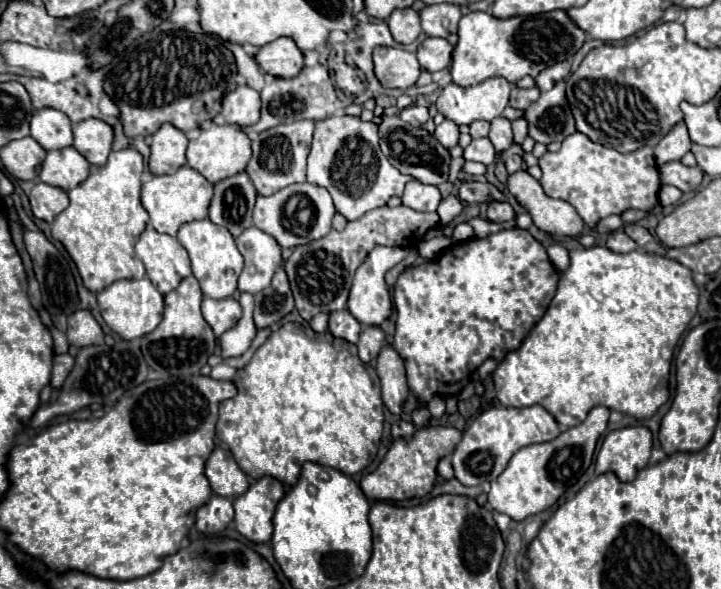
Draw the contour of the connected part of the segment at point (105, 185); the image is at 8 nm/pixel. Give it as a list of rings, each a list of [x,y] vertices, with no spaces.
[[[135,148],[111,152],[105,166],[95,170],[83,184],[69,190],[71,204],[51,224],[53,238],[63,242],[83,278],[85,288],[91,292],[101,292],[123,278],[145,276],[143,262],[135,258],[135,242],[149,220],[139,196],[141,174],[143,156]]]

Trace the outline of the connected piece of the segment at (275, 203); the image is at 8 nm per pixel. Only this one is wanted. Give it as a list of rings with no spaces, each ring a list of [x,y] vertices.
[[[303,182],[291,184],[271,196],[257,196],[257,204],[253,210],[253,226],[273,236],[281,248],[295,248],[323,238],[331,230],[333,214],[335,206],[329,192],[321,186]]]

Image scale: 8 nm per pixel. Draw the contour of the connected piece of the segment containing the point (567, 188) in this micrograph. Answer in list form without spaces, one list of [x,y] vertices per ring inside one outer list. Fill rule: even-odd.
[[[571,134],[563,140],[559,152],[547,152],[539,158],[543,170],[541,186],[547,196],[569,202],[583,222],[593,228],[599,218],[621,214],[623,210],[653,210],[659,200],[659,172],[653,158],[653,148],[645,146],[631,154],[621,154],[613,148],[591,142],[583,134]]]

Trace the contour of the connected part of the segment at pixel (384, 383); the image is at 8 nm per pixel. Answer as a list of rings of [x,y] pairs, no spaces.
[[[385,344],[379,352],[377,376],[381,380],[383,404],[391,410],[391,414],[401,414],[403,402],[409,394],[409,386],[407,386],[407,378],[405,378],[403,360],[391,344]]]

